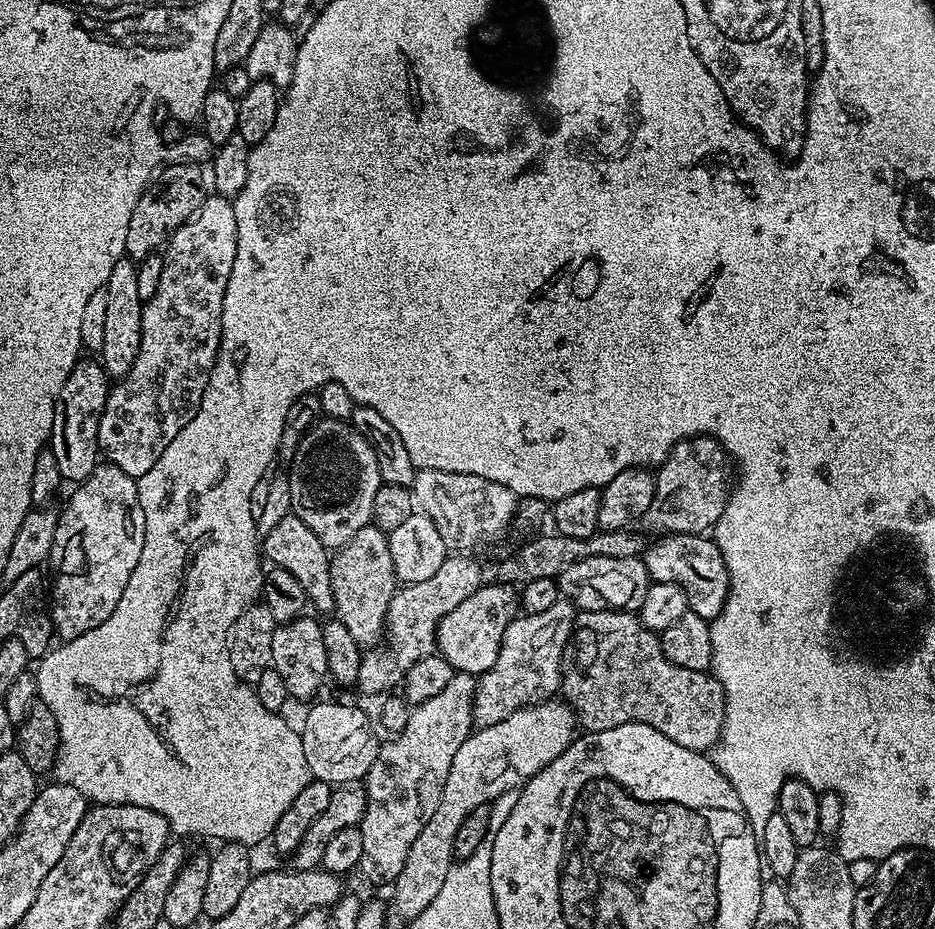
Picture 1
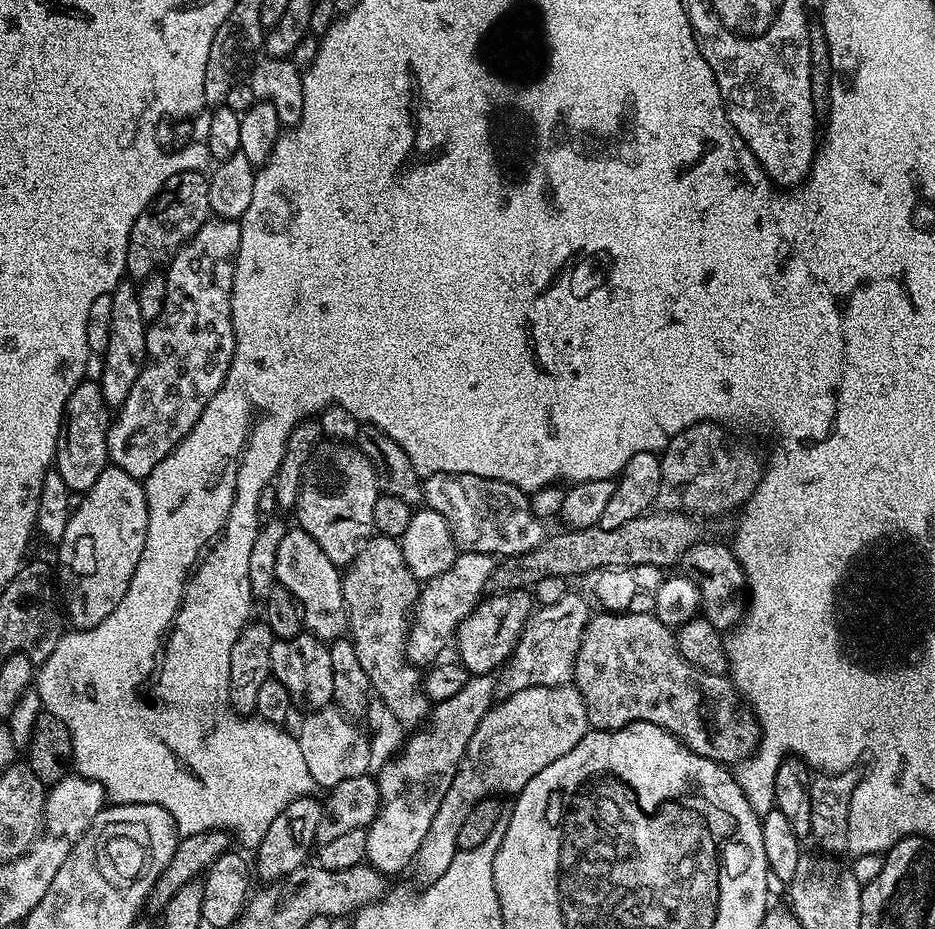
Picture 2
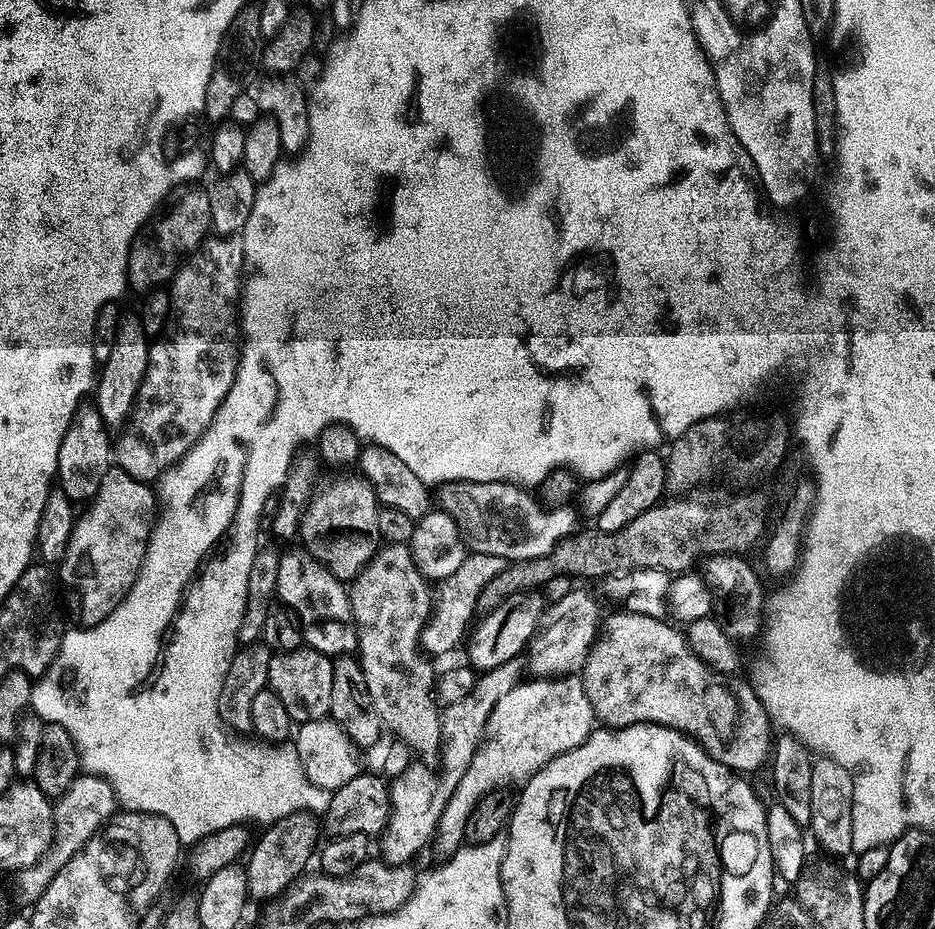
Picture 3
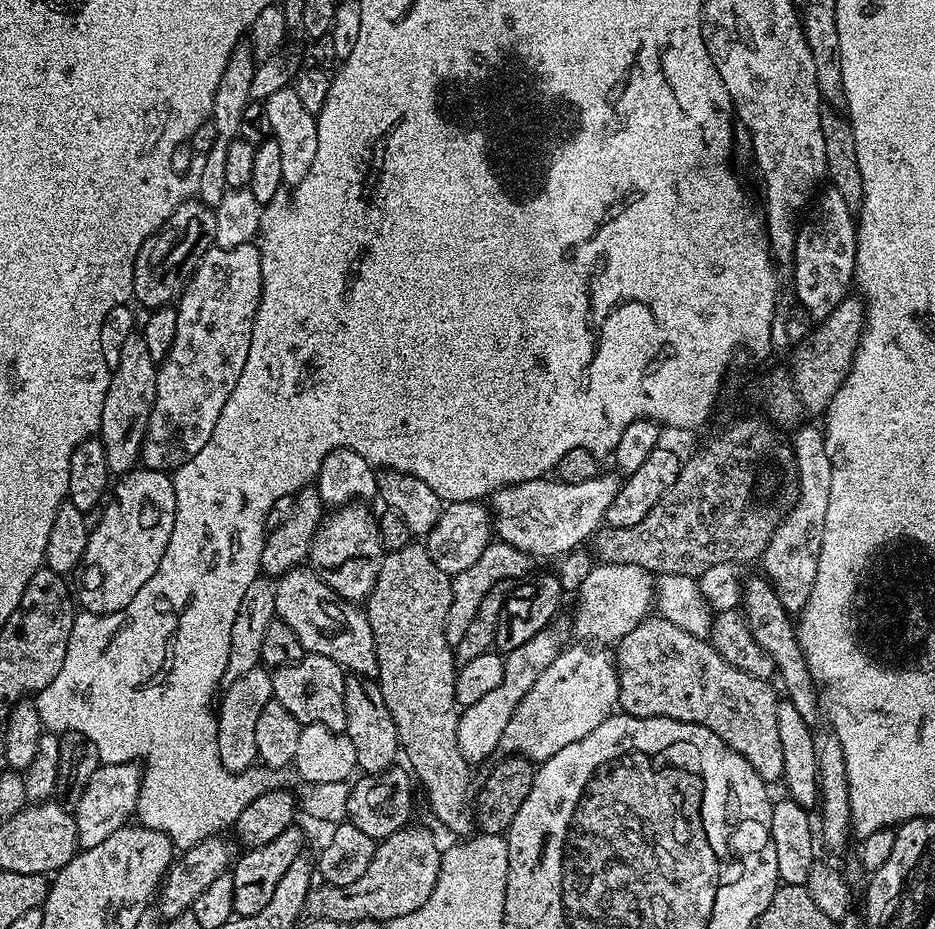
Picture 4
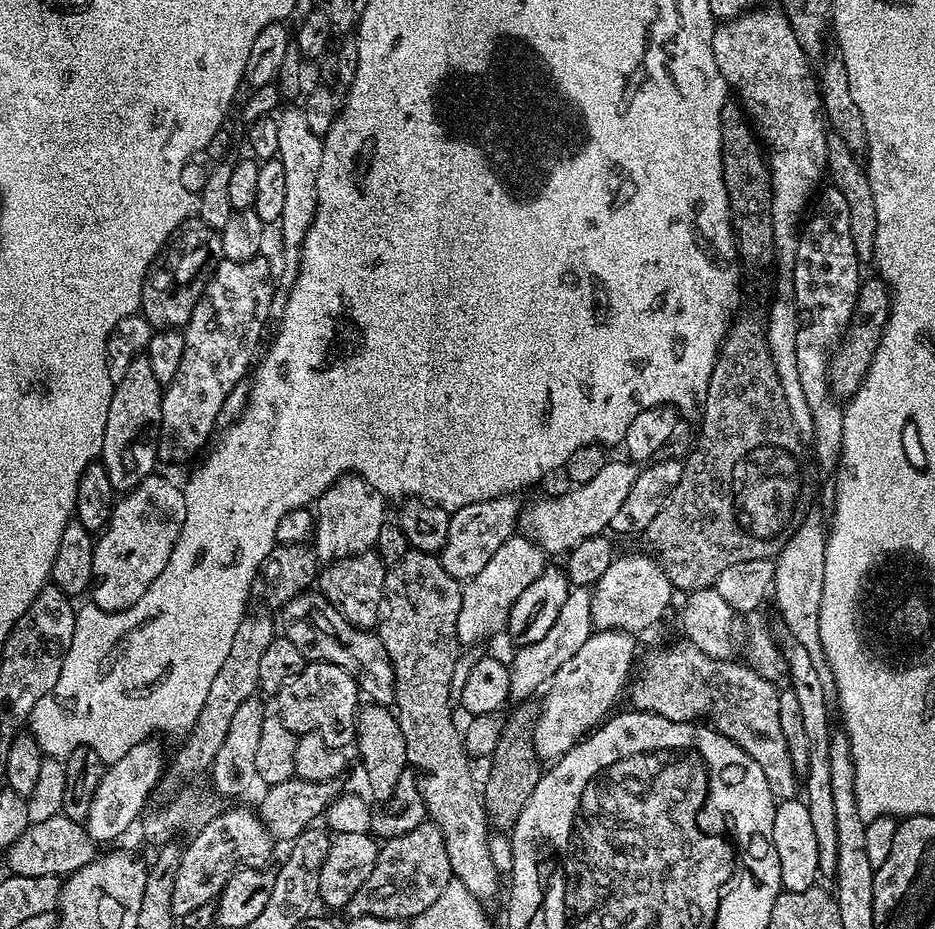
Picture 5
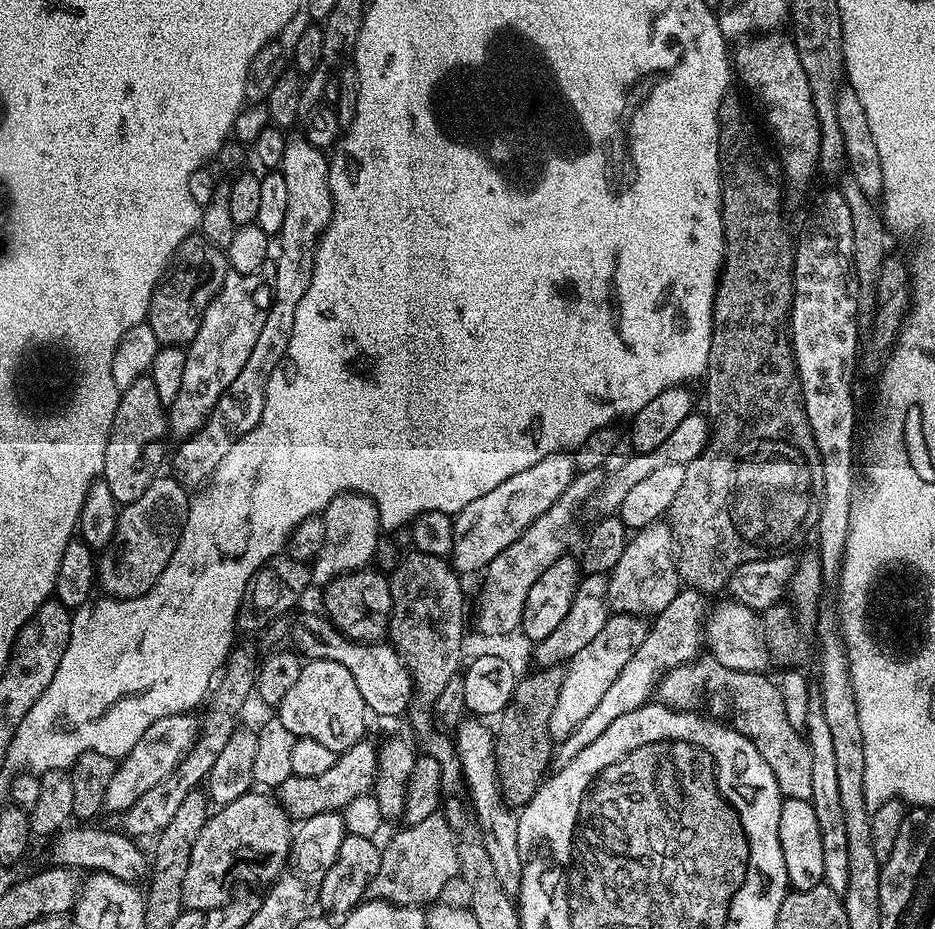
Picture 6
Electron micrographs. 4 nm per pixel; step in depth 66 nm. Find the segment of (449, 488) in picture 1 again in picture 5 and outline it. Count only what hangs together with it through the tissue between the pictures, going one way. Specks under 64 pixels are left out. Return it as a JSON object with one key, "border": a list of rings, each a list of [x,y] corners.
{"border":[[[627,458],[609,459],[593,481],[569,487],[569,492],[564,492],[561,496],[544,496],[541,500],[525,503],[520,509],[519,527],[545,553],[567,554],[578,542],[591,536],[599,536],[609,527],[614,514],[618,513],[622,502],[626,501],[626,494],[629,494],[634,485],[637,473],[638,468],[633,461]]]}

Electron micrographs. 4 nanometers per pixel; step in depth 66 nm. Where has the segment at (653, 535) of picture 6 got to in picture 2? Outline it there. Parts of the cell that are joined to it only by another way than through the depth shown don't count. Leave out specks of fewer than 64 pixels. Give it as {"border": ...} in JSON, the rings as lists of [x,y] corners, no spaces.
{"border":[[[570,590],[559,602],[554,602],[554,606],[540,606],[533,611],[503,669],[502,688],[505,688],[505,693],[511,694],[534,686],[566,684],[573,679],[576,651],[590,619],[588,607],[589,601],[579,591]]]}

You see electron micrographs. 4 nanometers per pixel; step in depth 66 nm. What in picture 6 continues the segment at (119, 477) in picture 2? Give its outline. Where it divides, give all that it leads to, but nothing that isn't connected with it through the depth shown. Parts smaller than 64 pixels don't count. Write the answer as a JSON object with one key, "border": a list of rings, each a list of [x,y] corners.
{"border":[[[157,475],[156,480],[134,502],[123,505],[118,518],[118,526],[114,538],[109,542],[107,548],[103,549],[98,560],[98,584],[105,588],[109,597],[118,600],[133,600],[147,594],[158,582],[158,578],[166,570],[166,566],[172,563],[172,556],[180,541],[180,535],[184,529],[184,523],[188,517],[190,507],[190,496],[183,484],[171,475]]]}

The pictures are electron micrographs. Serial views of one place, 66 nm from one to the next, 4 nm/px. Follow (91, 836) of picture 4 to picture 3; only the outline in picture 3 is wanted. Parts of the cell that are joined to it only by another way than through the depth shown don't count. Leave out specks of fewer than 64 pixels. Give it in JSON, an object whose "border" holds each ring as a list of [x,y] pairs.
{"border":[[[80,774],[66,789],[63,796],[57,799],[54,804],[54,815],[56,817],[56,834],[53,837],[52,845],[47,854],[38,861],[32,868],[22,872],[24,888],[32,898],[40,896],[46,890],[46,886],[70,862],[72,855],[83,849],[95,832],[99,832],[118,811],[117,790],[113,782],[95,774]]]}

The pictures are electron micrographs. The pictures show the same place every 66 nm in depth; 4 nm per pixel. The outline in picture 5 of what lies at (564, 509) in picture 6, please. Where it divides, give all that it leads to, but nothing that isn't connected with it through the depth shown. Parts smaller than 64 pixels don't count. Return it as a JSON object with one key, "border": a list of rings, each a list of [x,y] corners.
{"border":[[[514,534],[509,540],[502,542],[502,546],[498,546],[494,558],[490,558],[490,562],[486,562],[486,566],[482,566],[482,570],[478,570],[478,574],[463,585],[462,606],[458,610],[456,627],[456,636],[461,645],[472,646],[477,642],[484,642],[480,640],[507,629],[508,615],[518,594],[522,594],[522,590],[526,590],[530,582],[543,574],[546,567],[544,559],[544,549],[524,534]]]}

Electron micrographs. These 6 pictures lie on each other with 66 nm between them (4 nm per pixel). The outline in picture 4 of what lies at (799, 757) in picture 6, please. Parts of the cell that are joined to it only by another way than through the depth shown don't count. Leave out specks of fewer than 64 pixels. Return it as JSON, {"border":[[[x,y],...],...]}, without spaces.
{"border":[[[658,614],[641,619],[630,634],[619,637],[620,645],[614,648],[616,673],[620,684],[618,704],[627,715],[638,718],[674,718],[678,722],[690,722],[704,726],[722,740],[730,750],[741,755],[772,786],[782,781],[782,745],[778,739],[778,696],[772,693],[772,684],[755,680],[750,674],[730,666],[723,656],[716,653],[707,639],[690,634],[674,622],[666,622]]]}

